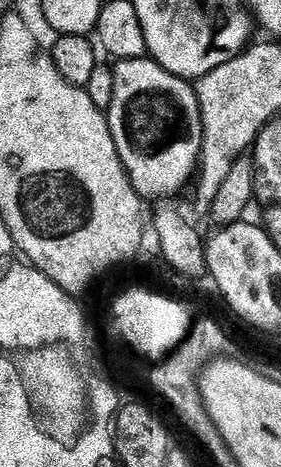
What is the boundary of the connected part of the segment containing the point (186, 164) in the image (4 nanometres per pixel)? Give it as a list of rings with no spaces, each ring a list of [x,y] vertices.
[[[151,57],[143,59],[121,59],[115,64],[114,71],[114,97],[110,102],[110,107],[106,111],[108,116],[108,128],[114,137],[114,145],[118,149],[118,155],[126,173],[132,182],[132,188],[139,193],[141,199],[151,201],[151,199],[168,199],[171,195],[176,195],[188,183],[188,178],[195,176],[198,171],[200,156],[204,153],[204,118],[200,112],[200,102],[196,96],[195,86],[189,80],[180,79],[174,73],[162,69],[156,60]]]

